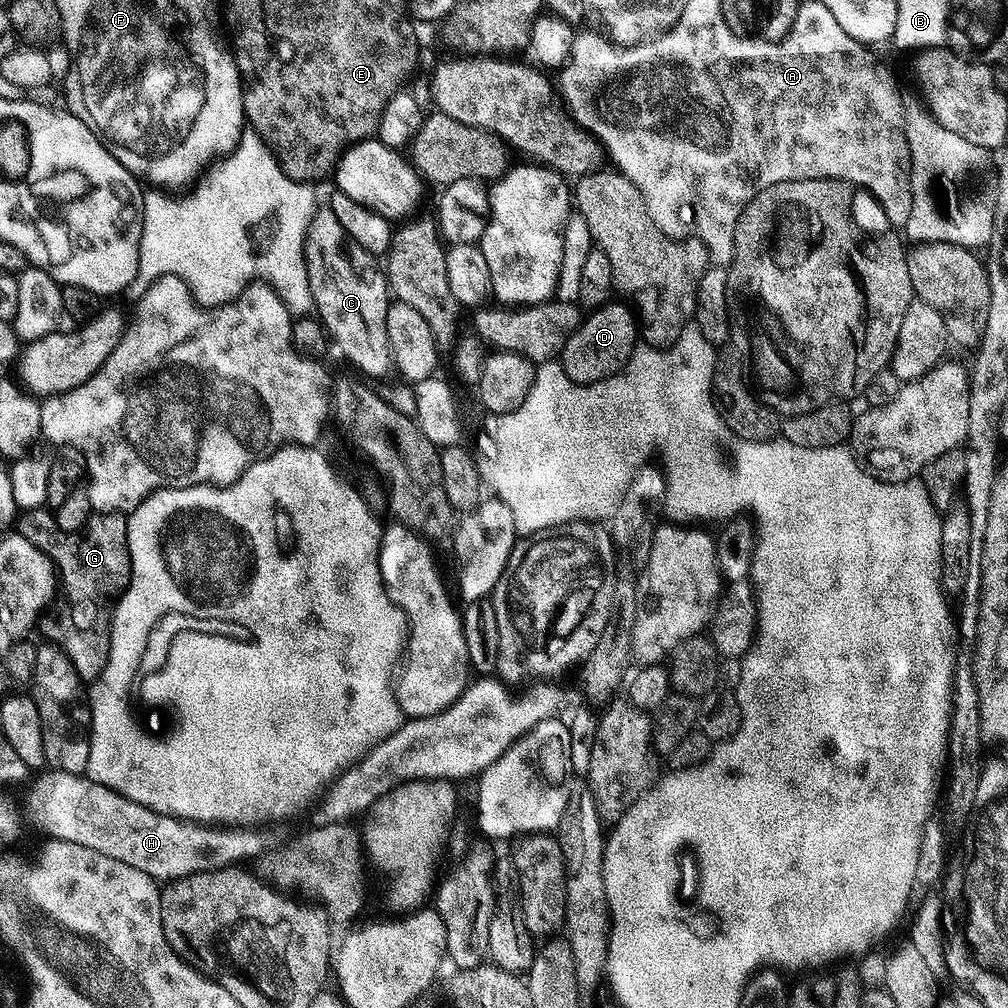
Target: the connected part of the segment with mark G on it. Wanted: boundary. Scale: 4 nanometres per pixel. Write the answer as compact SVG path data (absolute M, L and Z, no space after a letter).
M47 507L29 508L19 513L14 528L47 554L58 577L58 591L38 621L38 632L74 662L81 681L99 680L110 658L112 614L132 577L127 515L101 512L88 519L83 532L67 532L56 525L56 517Z

